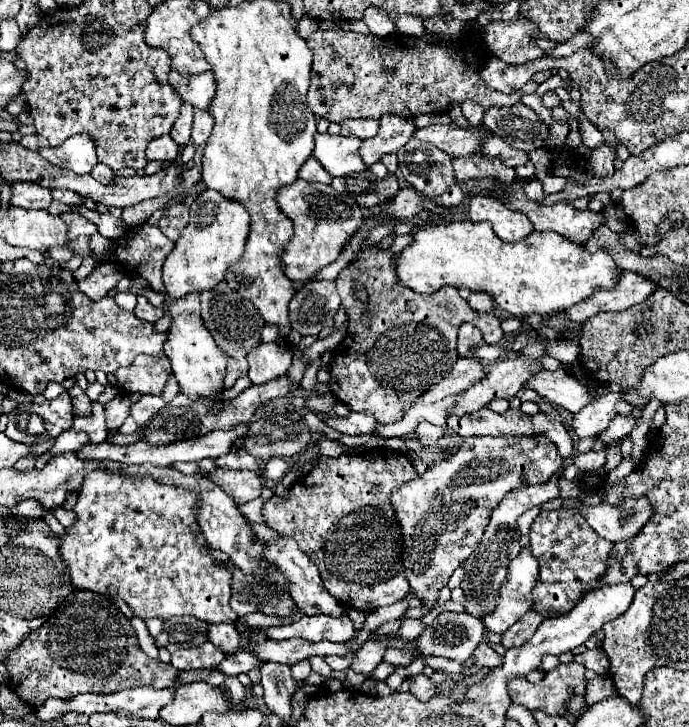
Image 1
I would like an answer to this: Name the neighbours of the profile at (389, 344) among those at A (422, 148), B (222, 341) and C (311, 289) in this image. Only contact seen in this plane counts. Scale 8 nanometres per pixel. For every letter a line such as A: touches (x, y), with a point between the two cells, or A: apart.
A: apart
B: apart
C: touches (338, 293)

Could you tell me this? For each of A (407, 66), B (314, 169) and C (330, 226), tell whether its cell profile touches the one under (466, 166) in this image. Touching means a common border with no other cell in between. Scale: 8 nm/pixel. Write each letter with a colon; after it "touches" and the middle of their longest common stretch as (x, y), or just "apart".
A: apart
B: apart
C: apart

